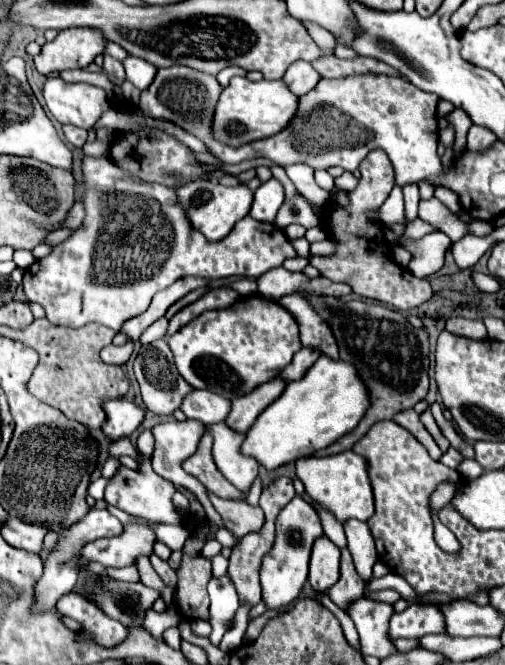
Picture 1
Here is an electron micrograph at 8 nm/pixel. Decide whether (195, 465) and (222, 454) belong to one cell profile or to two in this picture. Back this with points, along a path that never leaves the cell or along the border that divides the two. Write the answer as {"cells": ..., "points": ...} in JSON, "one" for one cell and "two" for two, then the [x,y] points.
{"cells":"two","points":[[209,429],[214,440],[212,453],[215,464],[219,467],[221,474],[235,488],[238,488],[245,498]]}

